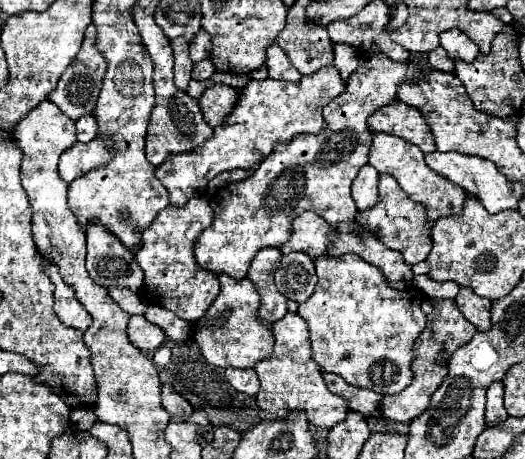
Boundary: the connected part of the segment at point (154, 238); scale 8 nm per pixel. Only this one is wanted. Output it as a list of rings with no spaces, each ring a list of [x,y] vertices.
[[[194,197],[184,207],[168,205],[142,233],[142,249],[134,257],[144,271],[148,301],[170,309],[174,315],[186,321],[198,321],[220,293],[220,283],[216,275],[200,267],[194,257],[194,243],[200,233],[208,229],[208,225],[212,225],[212,219],[212,207],[204,197]]]

